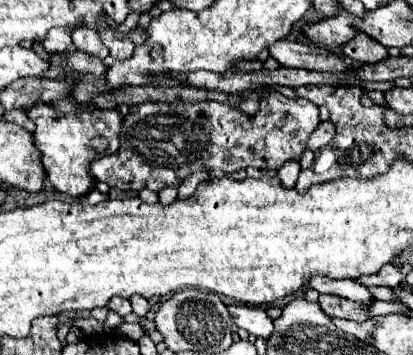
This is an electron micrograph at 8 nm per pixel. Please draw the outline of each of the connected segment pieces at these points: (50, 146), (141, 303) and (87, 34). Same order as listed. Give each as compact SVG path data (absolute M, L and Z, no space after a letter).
M35 105L35 109L27 111L27 117L37 125L35 127L35 145L43 153L43 165L47 169L47 179L51 185L67 193L75 199L85 197L95 187L95 177L89 171L93 159L115 153L119 149L119 133L121 133L121 115L117 109L113 111L95 111L91 117L87 113L57 117L49 105Z
M133 295L129 301L133 305L133 313L139 315L139 317L145 317L149 313L149 309L151 309L151 305L141 295Z
M77 27L77 29L71 33L71 37L73 37L73 45L75 45L79 51L85 51L85 53L95 55L95 57L99 57L99 59L103 59L103 57L109 55L107 47L101 43L99 33L93 31L91 27Z

